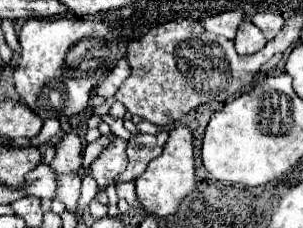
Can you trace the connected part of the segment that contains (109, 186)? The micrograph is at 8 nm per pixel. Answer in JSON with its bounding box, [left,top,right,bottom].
[78,137,128,203]

